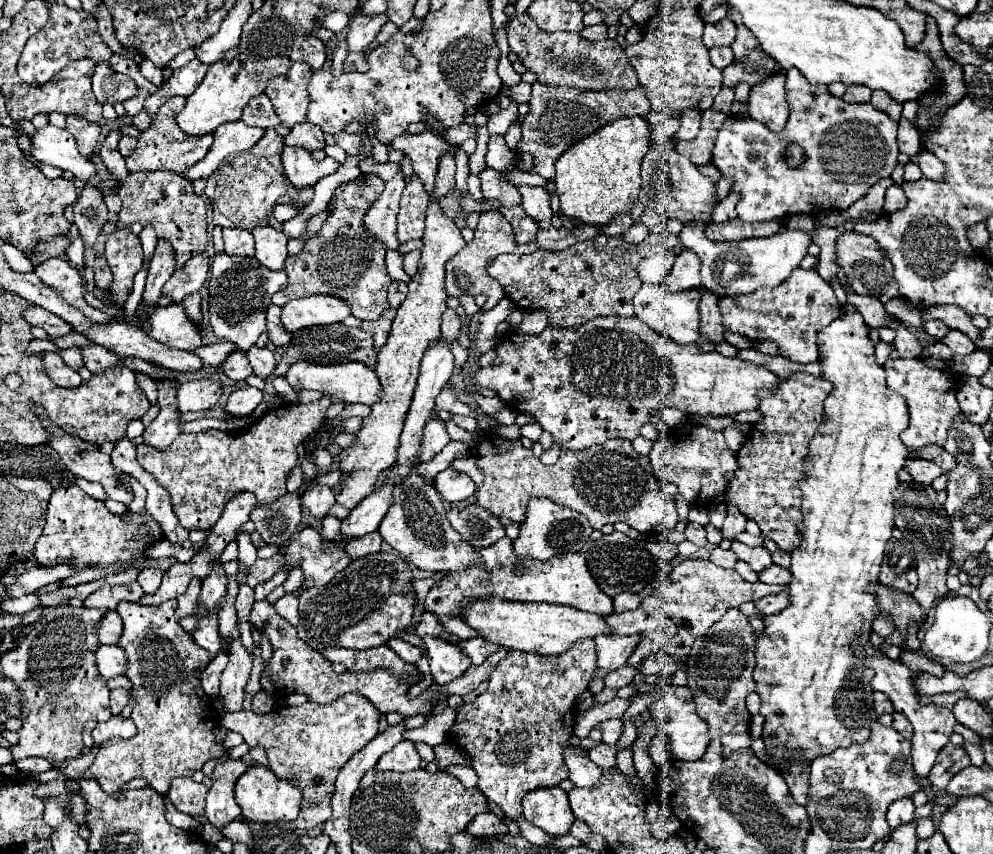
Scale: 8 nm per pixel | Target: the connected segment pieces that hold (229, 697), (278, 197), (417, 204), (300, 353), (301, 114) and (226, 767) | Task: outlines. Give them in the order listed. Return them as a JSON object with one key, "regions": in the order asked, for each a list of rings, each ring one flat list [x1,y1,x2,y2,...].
{"regions":[[[233,641,229,647,229,665,221,675,219,689,219,701,223,703,225,713,235,713,243,709,245,685,249,681,251,667,253,663,247,649,241,645,241,641]],[[269,129,257,145,253,145,247,153,239,153,235,161,229,161,229,167,221,167,219,173,213,173,207,179,205,195,213,205,213,225,253,231,255,227,263,227,273,219,273,209,277,205,293,205,297,213,301,213,303,207,312,201,313,187,297,189,283,173,283,147,283,137,277,135,275,129]],[[413,177,401,197,401,209,397,215,397,237,401,243,407,243,411,239,423,237,425,231,425,213,429,205,429,195,419,181,419,177]],[[333,323,333,325,325,325,325,327,309,327,303,331,297,331,287,347,287,351,283,353,281,363,277,365,277,375,285,375,287,369,291,367,291,363,295,361,309,361,309,363,317,363,317,365,335,365,335,363,349,363,349,361,361,361,367,367,375,367,377,363,377,353,373,349,373,337,357,327,347,327,343,323]],[[293,63,285,75,273,77,267,83,265,95,271,99,281,119,281,125,291,129,293,125,305,121,307,105,309,105,307,85,309,85,311,75,313,75,311,65]],[[227,759,215,767,215,773,211,777,213,785,207,793,207,807,205,807,205,815,213,823,213,827,221,829,241,815,233,789,239,775,243,775,243,771,247,771,249,767,251,765,243,763,241,759]]]}

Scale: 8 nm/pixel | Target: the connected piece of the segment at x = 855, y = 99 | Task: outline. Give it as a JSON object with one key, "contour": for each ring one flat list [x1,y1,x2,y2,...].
{"contour":[[851,85,847,87,845,95,843,95,843,101,847,103,869,103,871,99,871,89,863,87,863,85]]}

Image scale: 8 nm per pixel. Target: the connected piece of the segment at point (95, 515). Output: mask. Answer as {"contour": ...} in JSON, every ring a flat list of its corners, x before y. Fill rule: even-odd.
{"contour":[[69,485,69,487,57,487,49,499,47,505,47,521,43,527,41,537,35,543,33,555,35,561,41,567,55,567,55,565,79,565,81,569,87,567,109,567,109,565,129,565,133,561,139,561,145,557,145,549,151,547,157,539,163,539,163,529,159,529,159,523,153,521,153,517,143,511,139,513,123,513,123,515,115,515,109,513,109,509,105,507,103,501,89,497,83,489,79,489,77,485]]}

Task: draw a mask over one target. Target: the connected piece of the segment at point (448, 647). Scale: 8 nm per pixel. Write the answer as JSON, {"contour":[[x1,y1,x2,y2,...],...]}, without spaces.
{"contour":[[423,637,423,643,427,647,429,653,429,663,431,663,431,675,435,685,445,685,457,677,461,677,471,661,467,659,467,655,461,653,461,649,445,639,439,637]]}

